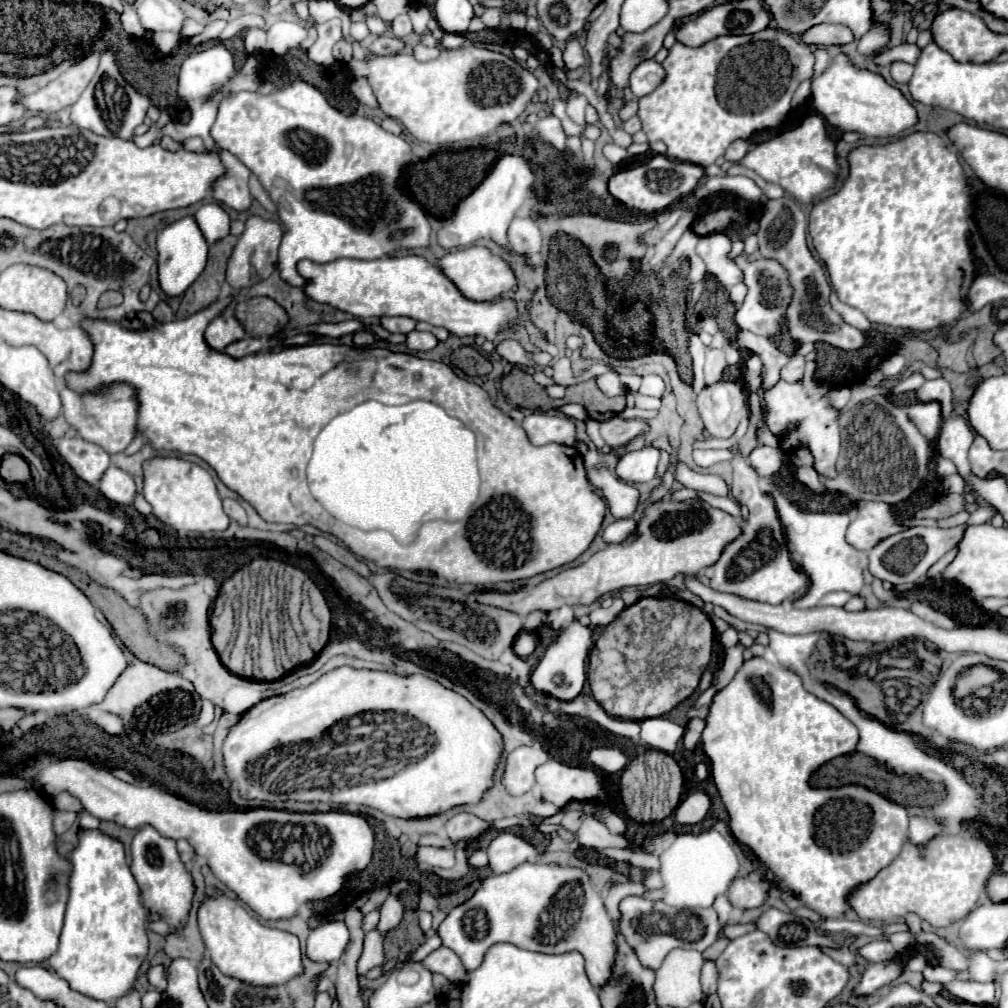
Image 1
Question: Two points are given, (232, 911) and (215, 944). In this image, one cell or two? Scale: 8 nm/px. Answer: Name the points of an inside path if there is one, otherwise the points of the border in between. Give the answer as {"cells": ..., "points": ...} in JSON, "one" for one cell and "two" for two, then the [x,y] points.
{"cells":"one","points":[[225,927]]}

